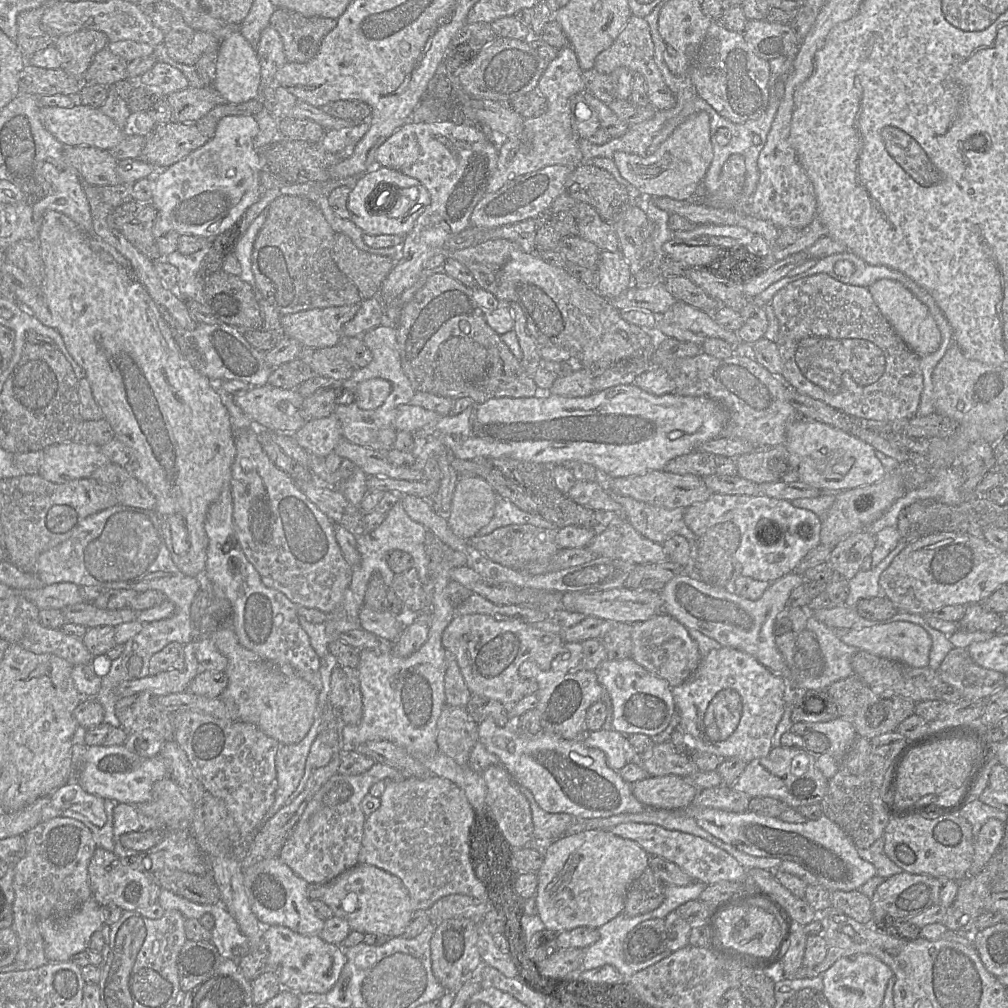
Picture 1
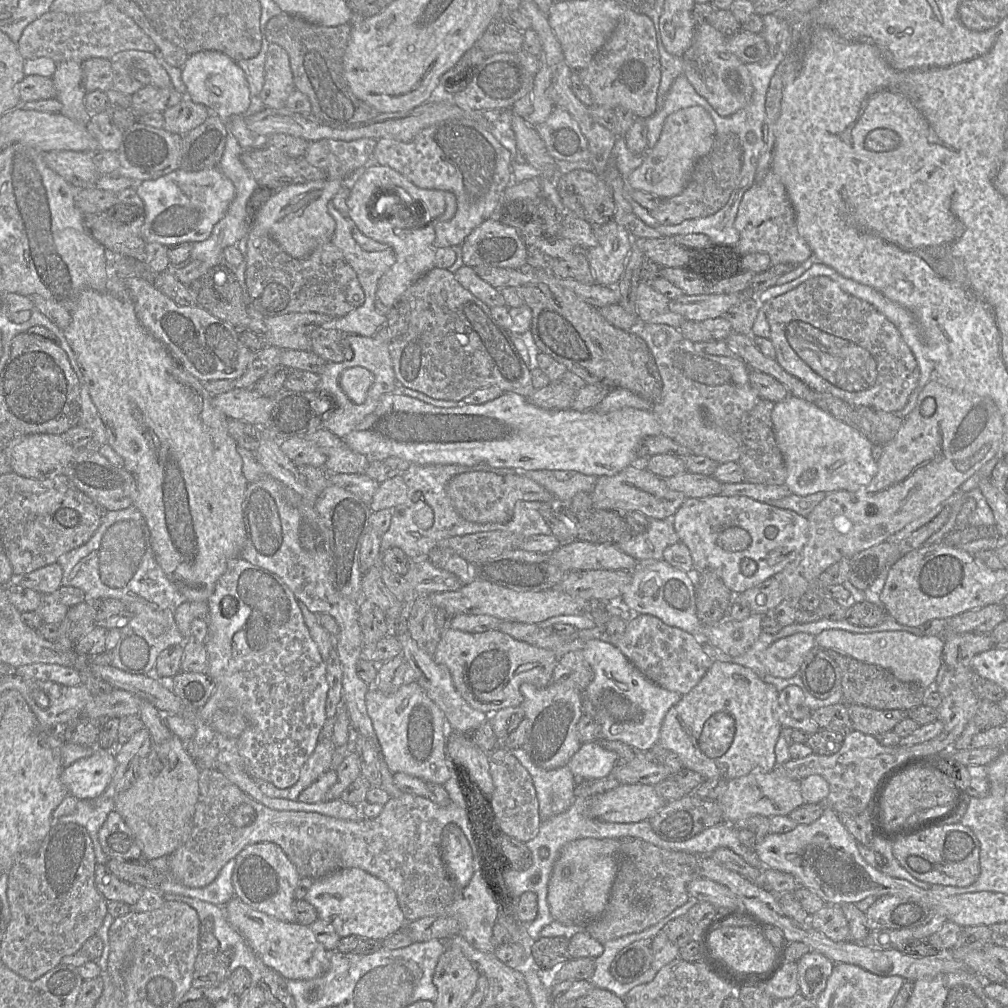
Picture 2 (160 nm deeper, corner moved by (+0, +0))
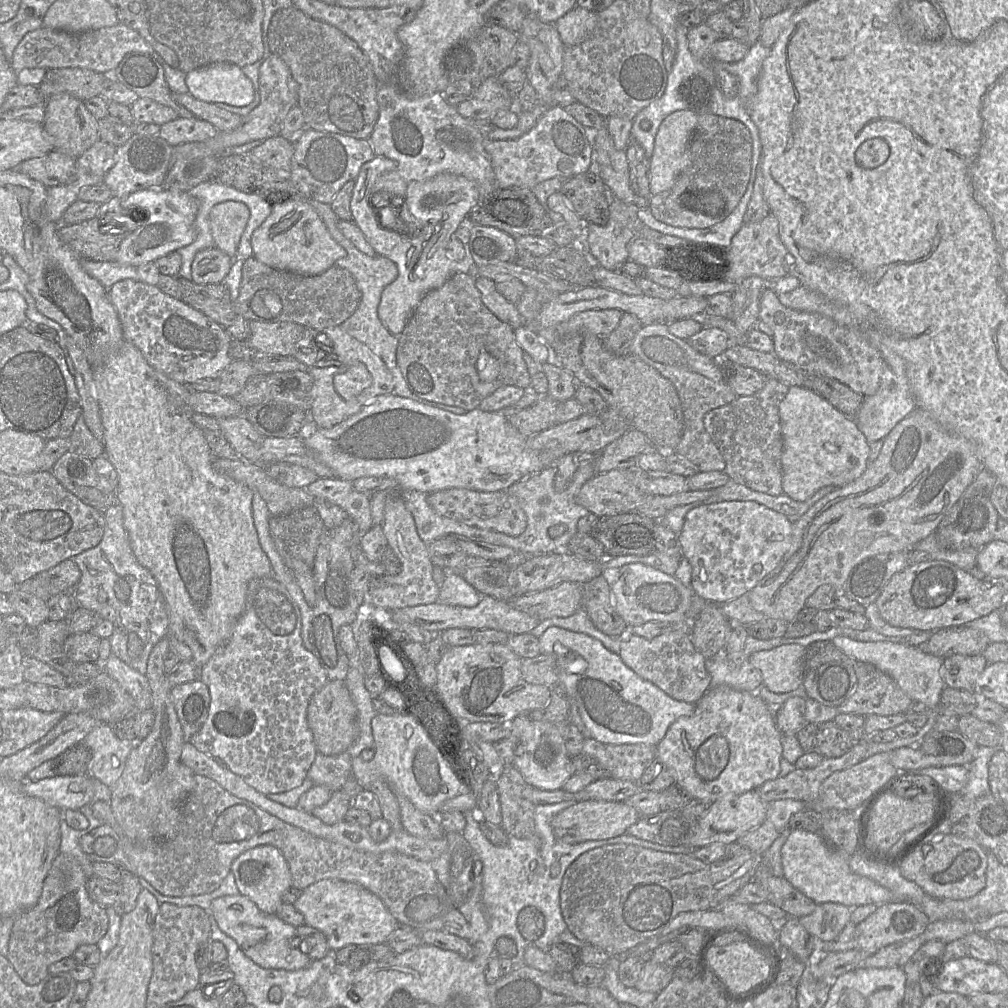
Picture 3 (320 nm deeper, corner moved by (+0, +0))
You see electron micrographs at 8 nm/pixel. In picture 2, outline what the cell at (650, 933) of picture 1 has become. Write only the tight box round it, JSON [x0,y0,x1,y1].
[610,939,652,984]

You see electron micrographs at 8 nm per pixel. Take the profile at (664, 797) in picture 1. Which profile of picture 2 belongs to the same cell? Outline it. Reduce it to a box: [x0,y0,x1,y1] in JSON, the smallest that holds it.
[589,784,666,823]

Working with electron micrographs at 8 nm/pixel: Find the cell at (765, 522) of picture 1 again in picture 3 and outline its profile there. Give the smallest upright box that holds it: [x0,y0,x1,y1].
[678,501,792,604]

